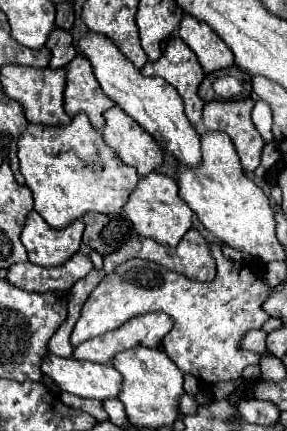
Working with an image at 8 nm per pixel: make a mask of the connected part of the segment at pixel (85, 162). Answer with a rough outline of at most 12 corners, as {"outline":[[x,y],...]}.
{"outline":[[85,113],[27,123],[35,211],[63,229],[119,215],[139,181]]}

